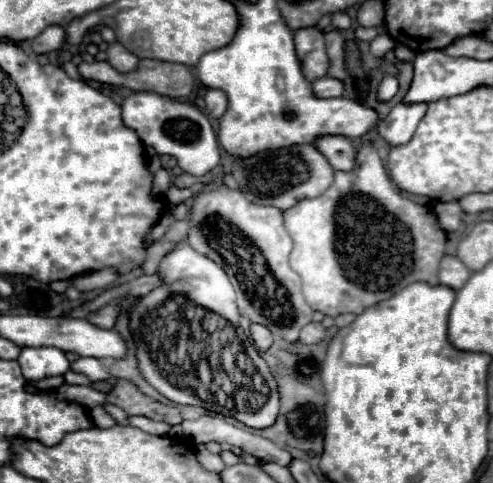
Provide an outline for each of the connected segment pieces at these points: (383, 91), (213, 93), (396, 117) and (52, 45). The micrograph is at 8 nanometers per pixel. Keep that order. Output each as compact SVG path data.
M385 76L383 78L383 82L381 82L381 86L379 86L379 98L381 100L389 100L389 98L393 98L395 94L397 94L397 78L395 76Z
M207 90L205 94L205 112L211 118L221 118L227 110L227 96L221 90Z
M397 104L387 118L377 126L379 136L389 144L389 146L399 146L407 144L411 140L419 120L423 118L427 110L427 104Z
M49 26L45 28L35 40L33 40L33 52L35 54L49 54L53 50L59 50L63 44L63 28L61 26Z

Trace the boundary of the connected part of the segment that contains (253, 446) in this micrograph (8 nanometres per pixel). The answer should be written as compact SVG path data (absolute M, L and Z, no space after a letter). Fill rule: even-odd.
M203 414L195 420L183 420L181 426L185 428L185 438L191 440L193 444L207 444L207 442L231 444L241 448L243 452L265 458L269 462L277 462L281 466L287 466L291 462L291 454L285 448L273 444L271 440L255 436L249 430L227 424L223 418L215 414Z

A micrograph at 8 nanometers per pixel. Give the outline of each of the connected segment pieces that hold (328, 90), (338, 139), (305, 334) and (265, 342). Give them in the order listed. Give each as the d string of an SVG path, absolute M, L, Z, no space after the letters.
M325 76L325 78L319 78L313 82L313 92L319 98L337 98L337 96L345 94L345 82Z
M323 136L313 144L335 170L351 172L355 168L355 148L345 136Z
M311 322L311 324L307 324L307 326L301 330L299 342L303 342L303 344L319 344L319 342L325 338L325 334L327 334L327 330L323 328L323 324Z
M251 324L251 336L253 336L253 342L259 348L259 352L265 352L273 344L273 334L261 324Z

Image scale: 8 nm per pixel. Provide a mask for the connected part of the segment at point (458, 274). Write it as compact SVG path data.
M443 256L439 266L439 284L447 284L447 288L461 290L469 280L469 268L457 256Z

